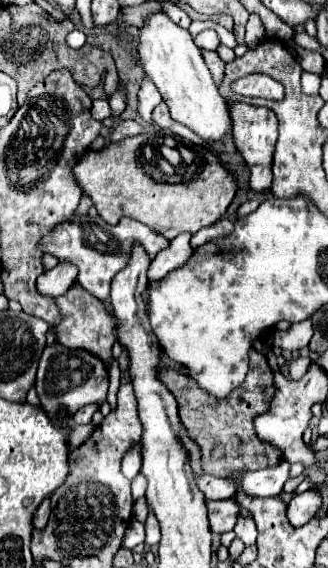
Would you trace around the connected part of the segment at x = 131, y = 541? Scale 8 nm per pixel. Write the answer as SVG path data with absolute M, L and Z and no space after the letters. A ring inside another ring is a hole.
M132 520L126 534L124 534L124 540L122 540L122 548L128 548L132 550L134 546L142 544L144 542L144 524L140 524L138 520Z

